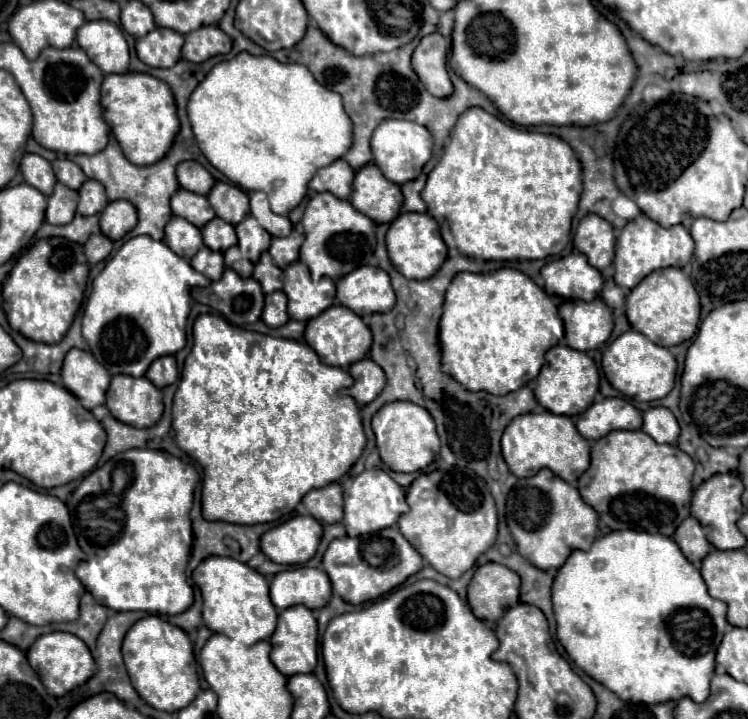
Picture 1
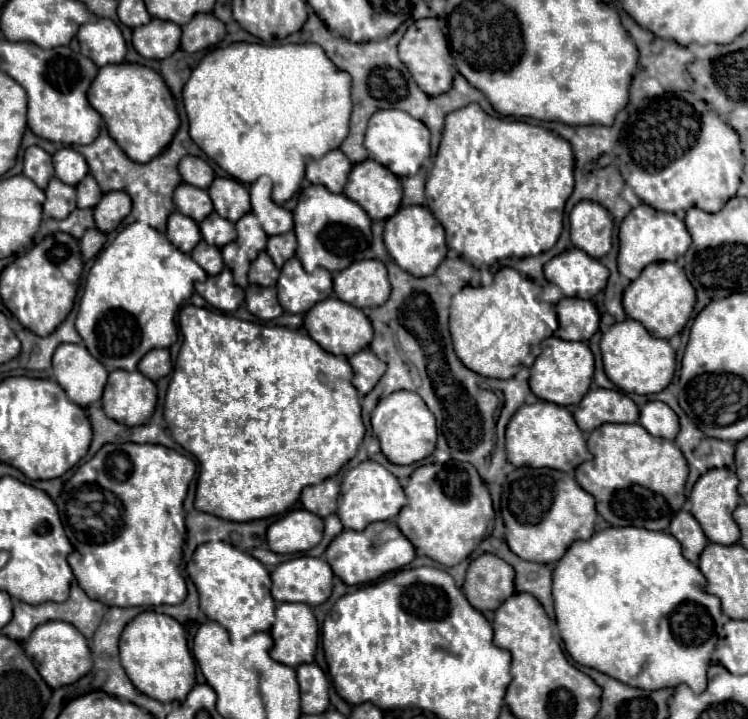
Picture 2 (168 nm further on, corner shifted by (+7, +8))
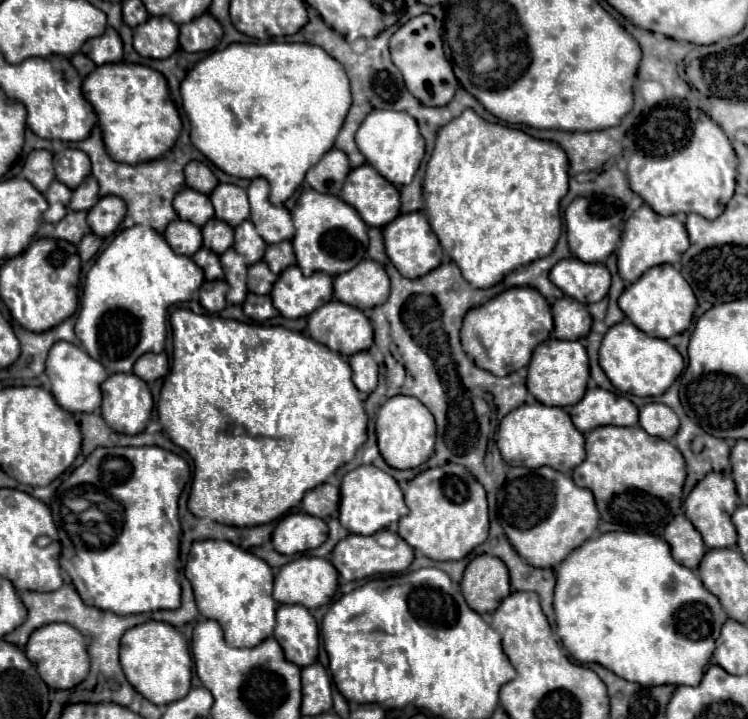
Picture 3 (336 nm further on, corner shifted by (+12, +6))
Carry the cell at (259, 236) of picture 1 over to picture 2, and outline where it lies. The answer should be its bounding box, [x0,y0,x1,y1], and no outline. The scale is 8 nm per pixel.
[235,213,269,261]

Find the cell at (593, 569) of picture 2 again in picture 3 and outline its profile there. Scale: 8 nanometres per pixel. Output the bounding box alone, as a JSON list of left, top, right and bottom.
[554,531,728,685]

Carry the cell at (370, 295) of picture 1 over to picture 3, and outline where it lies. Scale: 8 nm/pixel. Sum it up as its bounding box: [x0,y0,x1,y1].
[334,259,390,309]

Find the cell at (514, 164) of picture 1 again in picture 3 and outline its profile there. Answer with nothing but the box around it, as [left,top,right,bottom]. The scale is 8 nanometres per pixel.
[426,109,568,289]

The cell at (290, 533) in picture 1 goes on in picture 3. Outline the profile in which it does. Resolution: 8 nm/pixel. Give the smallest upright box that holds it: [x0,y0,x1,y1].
[272,513,328,555]

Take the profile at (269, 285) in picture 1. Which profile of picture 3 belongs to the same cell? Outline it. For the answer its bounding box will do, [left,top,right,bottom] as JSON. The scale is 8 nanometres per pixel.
[246,261,276,295]

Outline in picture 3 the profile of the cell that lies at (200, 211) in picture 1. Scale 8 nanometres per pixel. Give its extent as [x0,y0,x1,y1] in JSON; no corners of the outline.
[174,187,214,227]

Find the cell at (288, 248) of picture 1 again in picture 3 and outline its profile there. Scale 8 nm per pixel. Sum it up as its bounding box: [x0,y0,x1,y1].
[264,241,296,275]

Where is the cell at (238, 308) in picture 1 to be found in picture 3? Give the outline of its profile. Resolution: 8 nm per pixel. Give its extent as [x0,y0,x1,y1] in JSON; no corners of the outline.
[200,281,228,313]

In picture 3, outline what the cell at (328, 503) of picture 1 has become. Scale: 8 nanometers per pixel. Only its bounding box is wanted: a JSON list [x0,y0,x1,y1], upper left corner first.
[302,483,340,519]

